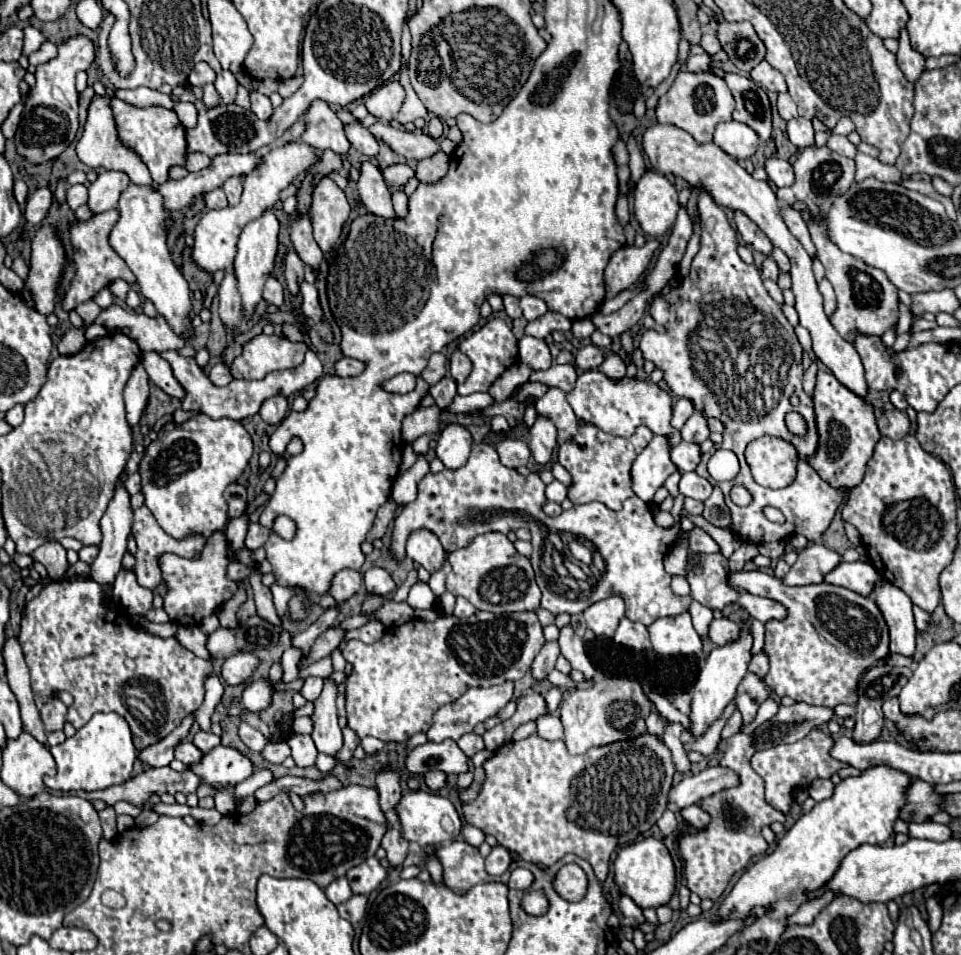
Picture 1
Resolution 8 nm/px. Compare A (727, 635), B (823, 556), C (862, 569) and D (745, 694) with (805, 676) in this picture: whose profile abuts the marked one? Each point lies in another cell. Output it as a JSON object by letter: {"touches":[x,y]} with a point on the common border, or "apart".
{"A":"apart","B":{"touches":[800,585]},"C":{"touches":[847,588]},"D":{"touches":[766,685]}}

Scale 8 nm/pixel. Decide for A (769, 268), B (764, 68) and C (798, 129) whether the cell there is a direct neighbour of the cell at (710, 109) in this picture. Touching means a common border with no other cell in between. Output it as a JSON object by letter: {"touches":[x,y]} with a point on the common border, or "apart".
{"A":"apart","B":"apart","C":"apart"}

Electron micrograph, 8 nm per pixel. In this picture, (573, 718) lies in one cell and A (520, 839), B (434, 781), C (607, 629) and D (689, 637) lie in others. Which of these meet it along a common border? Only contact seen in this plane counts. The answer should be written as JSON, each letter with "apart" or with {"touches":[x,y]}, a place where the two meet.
{"A":{"touches":[599,746]},"B":"apart","C":"apart","D":"apart"}

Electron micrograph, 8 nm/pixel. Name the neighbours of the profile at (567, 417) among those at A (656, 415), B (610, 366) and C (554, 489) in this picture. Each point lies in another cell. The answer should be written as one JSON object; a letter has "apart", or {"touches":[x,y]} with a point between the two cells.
{"A":{"touches":[572,409]},"B":"apart","C":"apart"}

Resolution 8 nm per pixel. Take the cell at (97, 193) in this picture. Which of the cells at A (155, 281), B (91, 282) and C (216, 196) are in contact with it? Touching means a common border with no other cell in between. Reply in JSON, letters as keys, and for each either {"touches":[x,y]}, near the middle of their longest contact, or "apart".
{"A":{"touches":[121,196]},"B":{"touches":[104,212]},"C":"apart"}

